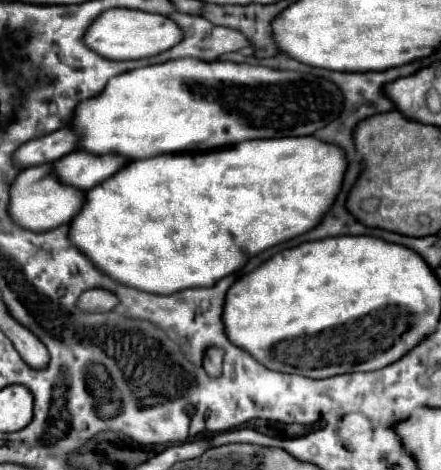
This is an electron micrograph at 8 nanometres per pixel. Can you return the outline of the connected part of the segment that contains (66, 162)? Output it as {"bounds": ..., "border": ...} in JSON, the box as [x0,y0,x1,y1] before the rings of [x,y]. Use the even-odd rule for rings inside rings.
{"bounds":[52,150,126,192],"border":[[[74,150],[52,162],[52,174],[58,182],[86,192],[124,164],[126,160],[120,160],[120,156],[92,156],[88,152]]]}

